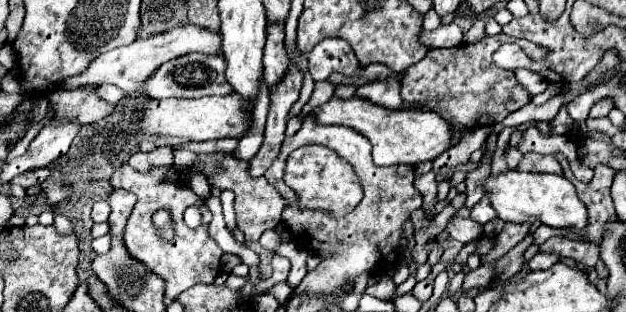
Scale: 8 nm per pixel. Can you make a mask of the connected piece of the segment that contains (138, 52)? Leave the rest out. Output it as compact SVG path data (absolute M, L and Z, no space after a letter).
M187 24L187 26L179 26L179 28L173 28L173 30L155 34L147 40L135 40L129 46L121 46L121 48L115 48L111 52L105 52L105 54L97 56L81 76L69 78L63 84L63 88L73 90L73 88L79 88L83 84L115 84L127 96L133 96L135 92L141 90L143 80L147 80L147 76L151 76L163 62L179 58L181 54L189 54L189 52L221 54L221 34L209 32L209 30L193 26L193 24Z

